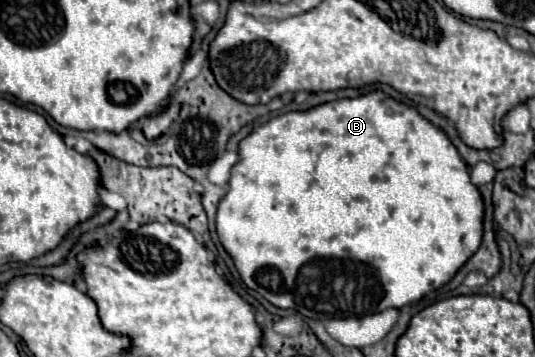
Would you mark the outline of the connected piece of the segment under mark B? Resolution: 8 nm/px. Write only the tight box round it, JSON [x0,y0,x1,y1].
[216,90,484,320]

